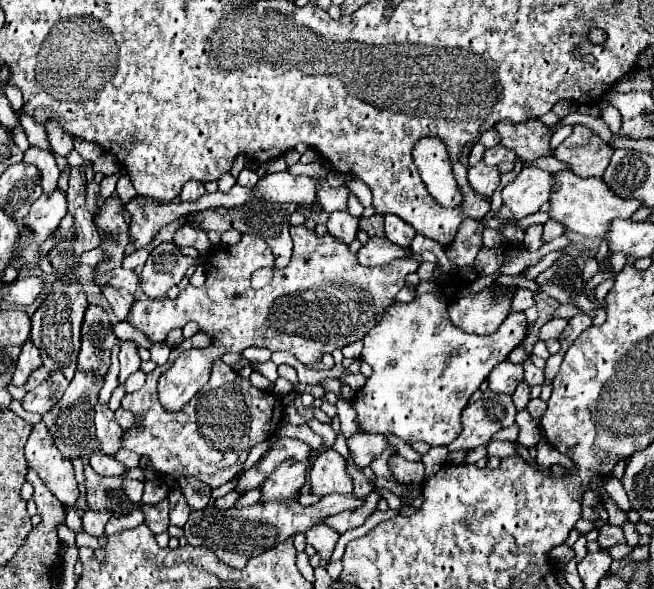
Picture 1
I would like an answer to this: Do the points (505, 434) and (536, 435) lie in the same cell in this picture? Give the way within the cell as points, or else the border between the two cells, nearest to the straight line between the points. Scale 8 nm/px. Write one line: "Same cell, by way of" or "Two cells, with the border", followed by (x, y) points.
Two cells, with the border (515, 423), (516, 425), (518, 425), (518, 429), (520, 429), (518, 440)

